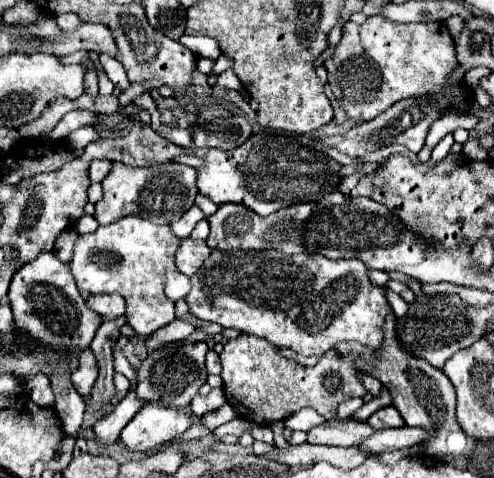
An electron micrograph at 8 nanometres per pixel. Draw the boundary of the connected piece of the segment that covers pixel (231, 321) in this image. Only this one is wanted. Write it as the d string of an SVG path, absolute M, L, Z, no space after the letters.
M212 251L212 255L204 261L202 269L192 277L192 291L186 297L190 311L194 317L202 319L202 321L214 321L222 327L232 327L238 329L242 333L248 335L256 335L266 339L268 343L276 345L276 347L288 347L292 351L296 351L298 355L322 355L328 349L334 349L336 343L340 341L358 341L362 345L368 345L372 349L380 347L382 343L382 327L386 321L386 315L392 311L388 299L386 299L386 289L384 287L376 287L370 283L368 279L368 267L358 261L358 259L328 259L324 255L312 255L312 253L298 253L298 255L282 255L278 251L230 251L230 253L222 253L222 251Z

